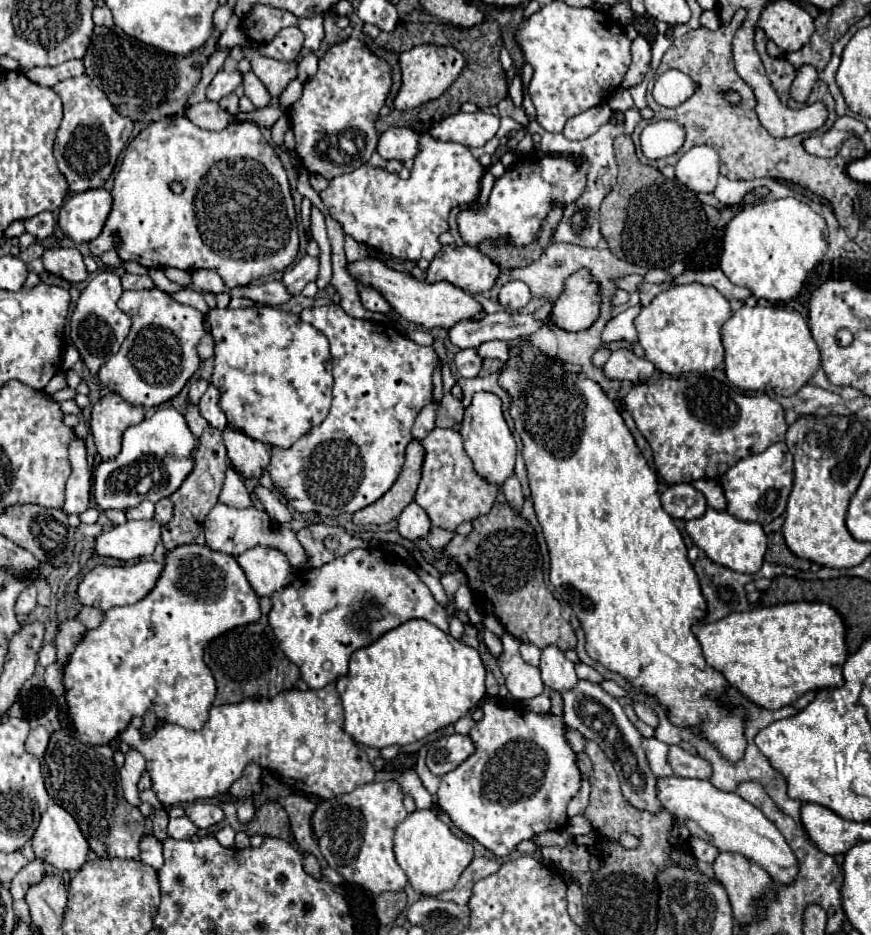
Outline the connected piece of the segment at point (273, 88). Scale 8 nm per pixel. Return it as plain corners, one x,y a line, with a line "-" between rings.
241,45
241,53
251,61
255,75
267,85
273,97
279,97
289,81
297,77
297,61
275,61
271,57
265,57
259,47
251,45

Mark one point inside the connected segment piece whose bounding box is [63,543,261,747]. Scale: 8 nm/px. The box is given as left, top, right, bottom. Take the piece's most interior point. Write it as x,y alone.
145,657

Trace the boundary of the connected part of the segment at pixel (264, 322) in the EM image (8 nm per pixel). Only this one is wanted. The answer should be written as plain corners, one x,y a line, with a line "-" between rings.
253,305
247,309
209,309
207,311
207,321
211,325
211,335
215,337
215,367
213,367
213,375
211,375
211,383
219,385
219,389
223,389
223,397
219,399
221,409
227,413
227,421
229,425
239,425
239,429
243,429
243,433
251,433
251,437
259,437
259,441
267,443
267,445
293,445
303,433
307,433
307,429
319,425
323,421
323,417
327,417
327,409
331,407
331,385
333,385
333,377
331,377
331,355
329,355
329,345
327,339
313,329
311,325
299,321
297,315
285,313
281,309
275,307
267,307
267,305

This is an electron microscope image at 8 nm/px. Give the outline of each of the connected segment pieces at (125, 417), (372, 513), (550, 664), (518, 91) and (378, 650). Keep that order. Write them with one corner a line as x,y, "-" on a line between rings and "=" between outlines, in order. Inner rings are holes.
109,393
101,397
93,405
91,413
91,433
97,445
99,455
107,459
115,459
121,451
121,437
123,431
131,425
141,423
143,417
143,407
127,403
121,395
=
413,439
407,445
407,455
405,455
405,465
403,473
399,475
399,481
379,499
375,505
367,505
367,509
361,509
353,515
355,525
381,525
389,523
399,517
399,513
413,501
413,495
417,491
419,479
421,479
421,465
425,459
425,449
421,441
=
549,645
547,649
543,649
541,655
541,675
543,675
543,685
547,689
553,691
569,691
577,685
577,675
575,675
575,667
573,661
569,661
561,649
=
515,77
515,79
511,81
509,97
513,99
515,107
521,107
521,101
523,101
523,85
521,85
521,77
=
411,619
391,629
373,645
351,655
349,673
337,679
337,693
343,703
343,731
357,743
383,749
389,745
409,745
429,733
453,725
485,699
485,667
477,649
457,641
429,621

